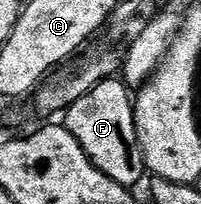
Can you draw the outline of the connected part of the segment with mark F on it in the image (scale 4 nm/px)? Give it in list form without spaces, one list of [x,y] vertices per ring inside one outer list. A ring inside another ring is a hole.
[[[113,76],[99,82],[86,96],[82,96],[66,111],[66,127],[77,138],[78,144],[85,150],[97,168],[119,186],[136,188],[146,175],[142,144],[138,144],[138,132],[134,120],[133,95],[129,87],[119,77]]]

